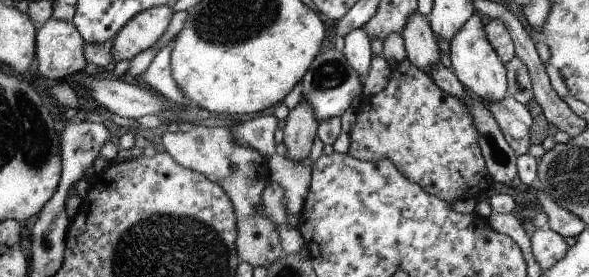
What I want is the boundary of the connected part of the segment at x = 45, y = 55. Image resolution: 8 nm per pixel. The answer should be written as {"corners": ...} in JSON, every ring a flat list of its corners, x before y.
{"corners":[[52,17,41,25,37,38,37,67,38,75,45,79,63,79,66,81,71,75,88,69,88,62,84,56,85,41,79,30,72,22,56,21]]}

